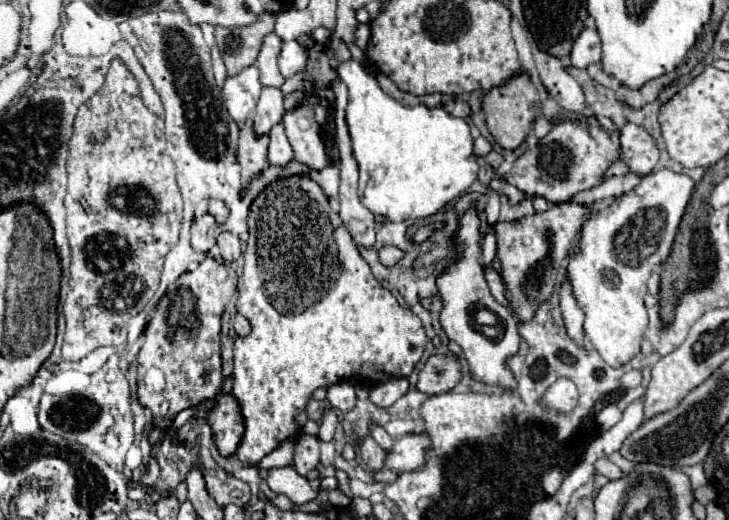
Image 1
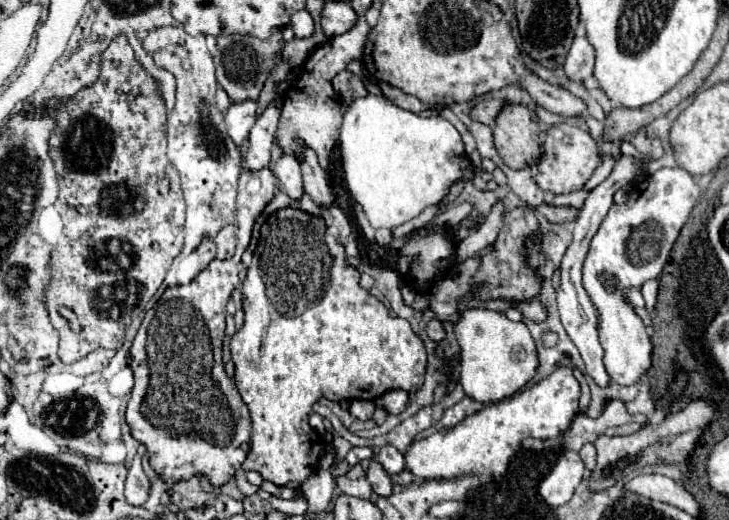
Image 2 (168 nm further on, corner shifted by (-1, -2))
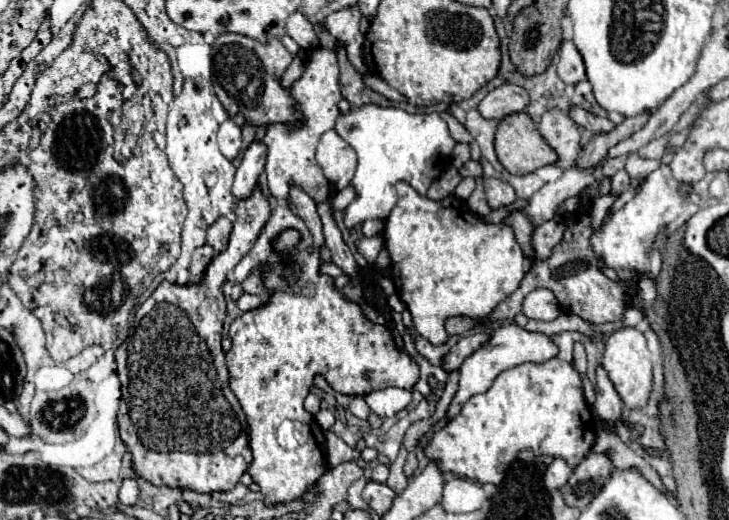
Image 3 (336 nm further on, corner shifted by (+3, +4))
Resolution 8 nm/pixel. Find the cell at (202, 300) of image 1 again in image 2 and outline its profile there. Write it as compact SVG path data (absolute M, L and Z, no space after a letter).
M248 168L242 170L236 200L238 234L234 256L230 260L212 260L190 284L168 288L162 298L146 312L130 348L134 388L126 408L126 422L130 424L132 436L148 446L150 464L162 480L186 480L186 476L204 474L214 486L222 486L236 474L250 450L250 412L242 402L234 382L224 372L222 338L226 328L226 304L230 300L232 290L240 283L238 275L241 257L249 246L254 220L274 194L274 182L276 176L270 168L262 168L256 172Z

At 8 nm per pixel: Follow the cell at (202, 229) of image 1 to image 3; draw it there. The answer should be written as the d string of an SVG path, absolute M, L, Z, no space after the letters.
M200 246L198 250L194 250L192 254L192 264L190 264L190 282L198 284L208 268L208 264L212 262L212 258L216 256L216 252L210 246Z

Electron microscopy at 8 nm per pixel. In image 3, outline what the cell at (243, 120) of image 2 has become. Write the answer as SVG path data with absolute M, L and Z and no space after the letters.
M230 118L218 130L218 146L220 146L220 152L228 160L234 160L240 154L240 148L242 148L240 126L236 122L232 122Z

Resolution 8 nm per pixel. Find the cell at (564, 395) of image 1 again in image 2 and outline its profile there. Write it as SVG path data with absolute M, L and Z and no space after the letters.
M558 368L546 380L534 384L512 398L492 404L454 428L434 432L422 440L412 442L412 446L404 452L406 470L410 470L416 478L452 478L460 474L484 474L488 472L494 478L504 476L510 458L520 448L520 442L528 436L534 438L554 438L568 430L574 416L580 412L578 408L580 386L572 376L570 368Z

